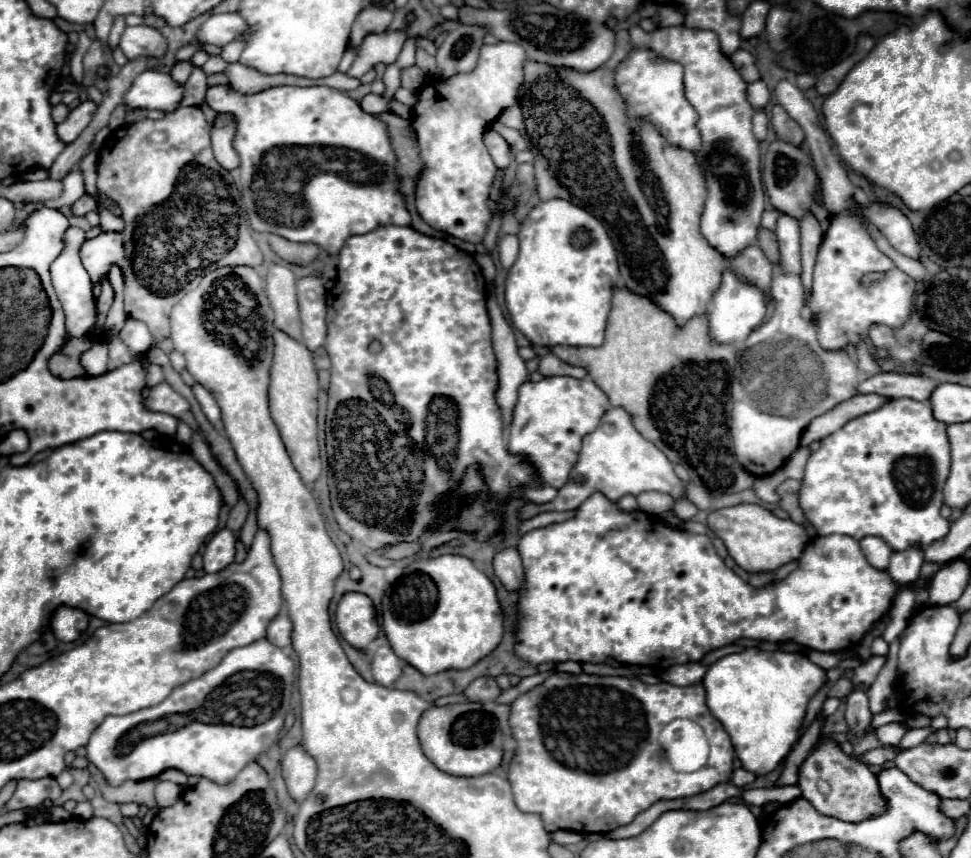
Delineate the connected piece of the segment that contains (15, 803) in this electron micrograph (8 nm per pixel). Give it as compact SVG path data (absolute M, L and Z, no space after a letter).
M37 778L37 780L19 780L15 794L3 808L3 812L37 808L43 800L57 800L61 796L61 788L55 778Z

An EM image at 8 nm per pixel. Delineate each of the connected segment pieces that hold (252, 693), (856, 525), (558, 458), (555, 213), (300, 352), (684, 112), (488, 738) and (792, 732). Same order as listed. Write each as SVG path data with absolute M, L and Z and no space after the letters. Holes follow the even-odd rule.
M265 638L243 648L235 648L221 660L217 668L175 688L161 704L125 716L107 716L87 744L87 758L113 786L125 780L155 778L167 768L181 770L187 776L201 776L219 784L227 784L231 778L235 778L235 774L239 774L239 770L243 770L243 766L247 766L247 762L255 762L263 752L271 750L271 746L279 744L293 696L293 674L293 660L281 648L271 646L271 642ZM235 672L245 672L247 676L237 676ZM191 712L197 712L197 718L187 718Z
M899 398L899 400L889 400L885 402L881 408L869 412L869 414L863 414L863 416L857 416L853 420L849 420L843 428L839 428L835 434L829 434L827 438L821 440L821 446L809 456L807 460L807 466L805 466L805 476L801 480L801 488L799 488L799 506L803 510L803 516L805 520L815 526L817 530L817 536L829 536L829 534L845 534L845 536L851 536L855 540L861 540L865 536L879 536L883 538L893 550L905 550L909 546L917 546L917 548L927 548L931 542L943 538L947 532L949 532L949 520L941 518L939 514L939 508L943 506L943 486L945 486L945 480L949 476L949 464L951 464L951 458L949 458L949 440L947 440L947 434L945 434L945 424L943 422L937 422L931 414L931 406L927 402L917 402L917 400L911 400L911 398Z
M551 376L543 378L541 382L525 382L519 388L519 398L513 410L513 420L509 426L509 442L507 448L513 454L525 456L539 472L539 478L543 484L563 488L567 484L567 478L571 474L571 466L575 466L575 458L579 458L579 446L585 434L595 430L601 416L611 408L607 394L595 386L595 382L587 378L571 378L571 376Z
M555 198L537 204L531 210L517 238L519 256L505 280L505 304L515 328L521 330L531 340L531 344L601 346L605 338L605 322L611 310L611 294L613 288L621 284L615 248L603 224L583 208Z
M275 332L275 358L271 368L271 386L269 386L269 408L271 416L281 432L283 442L287 444L287 452L291 456L291 462L295 470L301 474L301 480L305 484L313 484L321 474L321 456L319 456L319 442L317 442L317 394L319 394L319 380L317 370L313 362L313 354L299 342L291 340L283 332Z
M633 50L615 74L621 96L629 106L629 116L649 118L653 126L667 136L671 144L695 152L699 148L699 132L695 128L697 112L683 94L683 68L677 62L657 62L649 50Z
M463 702L449 706L433 706L423 712L417 734L425 756L443 772L461 778L473 778L493 772L503 760L503 734L493 714L483 704Z
M747 648L739 654L729 654L717 660L705 674L703 686L707 690L707 706L711 714L727 730L735 754L741 760L741 766L753 774L769 774L793 748L799 738L799 730L805 718L807 704L811 696L825 682L825 670L809 662L805 654L787 654L787 652L765 652L757 648Z

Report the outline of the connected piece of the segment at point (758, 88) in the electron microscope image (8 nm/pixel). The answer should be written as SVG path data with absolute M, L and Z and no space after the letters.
M763 78L751 82L749 88L747 88L747 100L753 104L755 110L765 108L767 102L769 102L769 96L771 96L771 92L769 92L769 88L767 88L767 84L765 84Z

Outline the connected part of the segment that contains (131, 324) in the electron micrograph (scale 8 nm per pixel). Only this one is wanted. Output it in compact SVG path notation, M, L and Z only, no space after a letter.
M127 318L125 326L119 330L119 338L131 352L147 352L153 346L153 338L147 326L135 318Z

